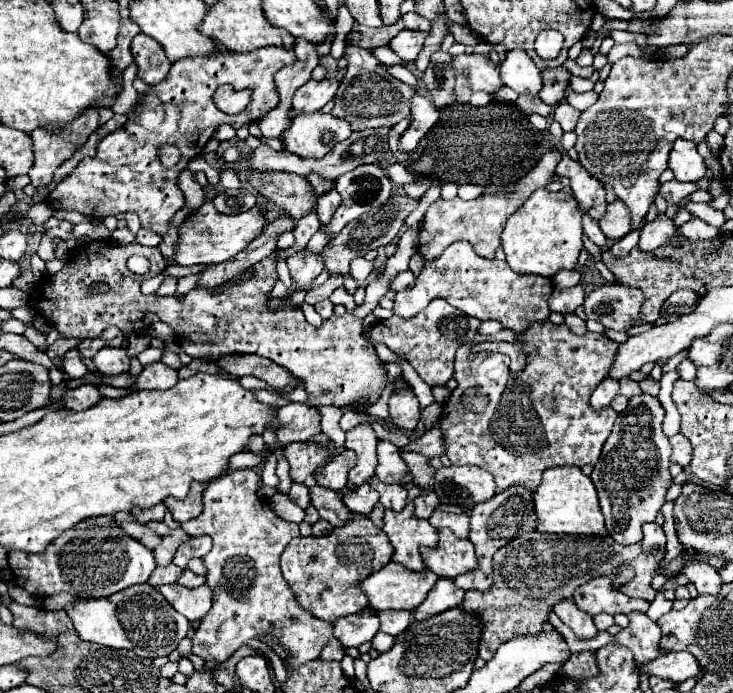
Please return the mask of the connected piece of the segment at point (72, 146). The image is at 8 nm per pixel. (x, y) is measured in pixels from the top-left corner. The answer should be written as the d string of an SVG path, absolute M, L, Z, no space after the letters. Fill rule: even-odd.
M88 109L88 113L80 113L72 125L60 129L60 133L52 133L52 129L34 129L30 133L34 141L34 165L28 171L32 185L42 187L52 183L54 169L60 167L66 159L74 155L78 147L82 147L90 133L98 129L98 111Z

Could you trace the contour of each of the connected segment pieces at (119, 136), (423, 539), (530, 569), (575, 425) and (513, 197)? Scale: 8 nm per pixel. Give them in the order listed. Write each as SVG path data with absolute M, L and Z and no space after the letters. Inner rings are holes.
M260 47L250 53L220 51L216 57L188 57L172 63L166 79L152 85L138 97L136 107L128 113L128 121L98 141L96 157L84 157L76 169L48 193L48 205L52 209L80 211L88 219L96 221L108 215L134 211L144 229L160 233L162 241L158 249L168 265L176 265L174 253L178 247L180 227L174 227L172 219L184 207L184 193L178 189L180 171L184 171L186 165L202 153L204 145L222 123L240 129L242 125L258 121L264 113L272 111L280 101L274 85L274 73L294 61L296 55L292 49ZM224 83L252 91L252 101L238 115L222 113L212 101L214 91ZM162 143L176 145L182 151L182 161L174 169L166 169L158 159L158 147Z
M404 483L404 489L408 491L406 507L400 513L386 509L382 529L386 531L386 535L390 537L390 543L394 547L392 561L402 563L412 571L422 571L424 561L420 557L420 545L436 547L438 529L432 527L428 521L414 517L412 499L416 499L422 493L420 487L416 483Z
M522 533L508 545L496 551L494 555L494 583L488 593L466 591L464 611L476 613L482 617L482 641L480 641L480 657L490 661L496 649L510 641L516 635L540 633L542 623L548 621L546 615L560 599L570 599L578 585L586 581L606 575L614 579L620 565L632 565L636 577L632 583L624 585L622 591L628 597L640 597L652 601L656 591L650 587L652 575L658 569L658 563L664 559L666 549L650 549L644 551L642 543L634 543L628 547L618 545L612 537L580 537L580 535L546 535L546 533Z
M550 321L542 325L534 323L524 335L524 353L528 365L522 373L512 373L508 369L508 355L474 355L470 349L472 345L462 345L456 351L454 379L458 381L458 387L444 403L440 417L440 429L446 435L446 455L452 465L476 465L490 471L496 479L498 491L510 489L512 485L522 485L528 491L536 491L542 481L542 471L548 467L596 465L618 413L612 413L610 407L592 409L590 395L612 367L616 355L614 341L600 333L586 333L578 337L566 325L554 325Z
M548 151L538 163L536 169L532 169L532 173L524 175L518 183L510 185L504 189L504 193L498 195L480 195L478 199L472 201L464 201L460 197L454 197L450 201L446 199L438 199L436 203L432 203L424 215L422 227L420 227L420 245L418 245L418 253L430 261L440 257L440 253L452 245L454 241L466 239L472 243L472 247L476 249L476 253L480 257L492 259L496 249L500 247L500 233L508 221L508 217L520 209L520 205L530 197L532 191L536 189L544 189L552 183L552 177L556 175L556 165L560 163L562 153L560 151Z

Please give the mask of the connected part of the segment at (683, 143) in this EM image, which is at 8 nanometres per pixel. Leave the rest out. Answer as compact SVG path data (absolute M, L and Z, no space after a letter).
M686 139L674 143L668 167L674 171L674 177L678 181L700 181L706 175L706 165L696 151L696 143Z

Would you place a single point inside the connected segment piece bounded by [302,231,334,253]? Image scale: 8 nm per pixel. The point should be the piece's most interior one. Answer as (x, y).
(318, 241)

